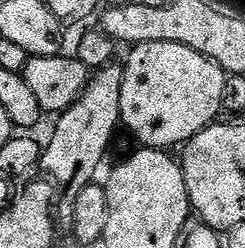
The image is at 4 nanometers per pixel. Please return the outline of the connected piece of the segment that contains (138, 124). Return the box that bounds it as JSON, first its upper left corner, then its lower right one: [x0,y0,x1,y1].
[120,42,227,150]

